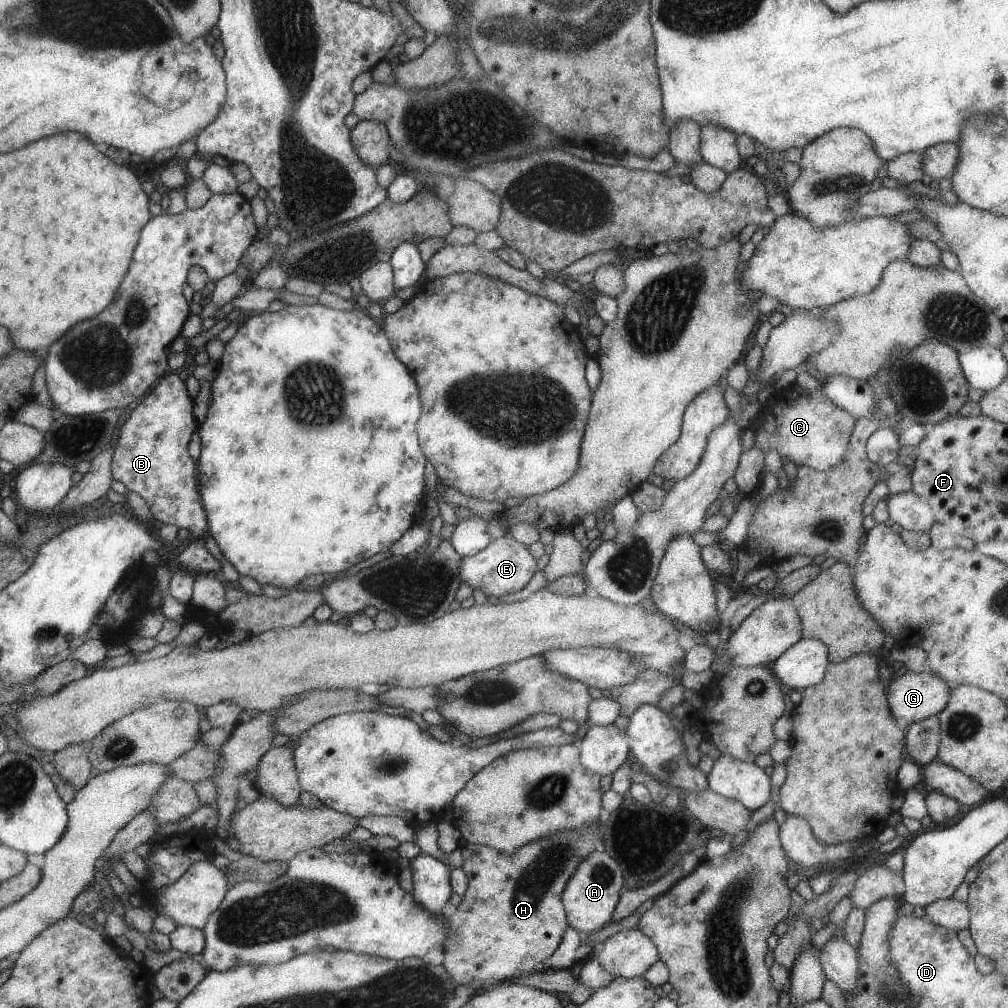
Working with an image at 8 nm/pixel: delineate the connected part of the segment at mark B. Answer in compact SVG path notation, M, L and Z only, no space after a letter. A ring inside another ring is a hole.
M169 372L124 422L113 472L127 490L136 492L147 502L154 519L184 528L192 534L192 540L200 540L208 524L196 482L196 464L188 454L188 442L198 430L192 408L192 398L184 382L178 374Z

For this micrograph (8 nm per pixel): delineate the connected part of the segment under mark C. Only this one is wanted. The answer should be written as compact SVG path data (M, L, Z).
M797 382L788 388L774 388L771 400L764 404L756 422L754 446L764 454L771 449L797 466L829 471L840 464L851 444L857 419L850 411L838 407L820 388L806 390Z

